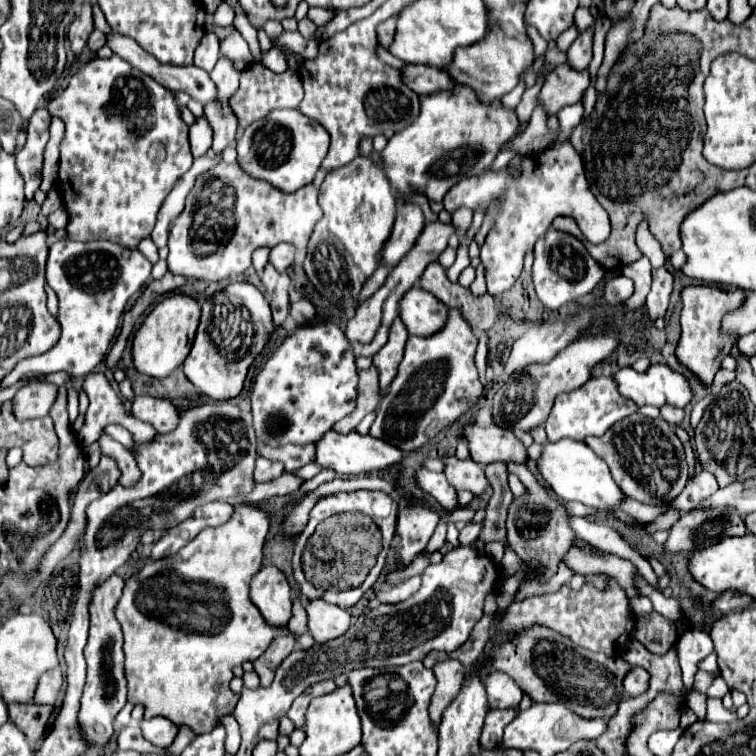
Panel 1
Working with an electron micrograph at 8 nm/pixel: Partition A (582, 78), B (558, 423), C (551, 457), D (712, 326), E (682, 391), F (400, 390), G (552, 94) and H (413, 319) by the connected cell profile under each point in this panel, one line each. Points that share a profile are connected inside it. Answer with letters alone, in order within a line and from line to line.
A G
B
C
D
E
F
H

